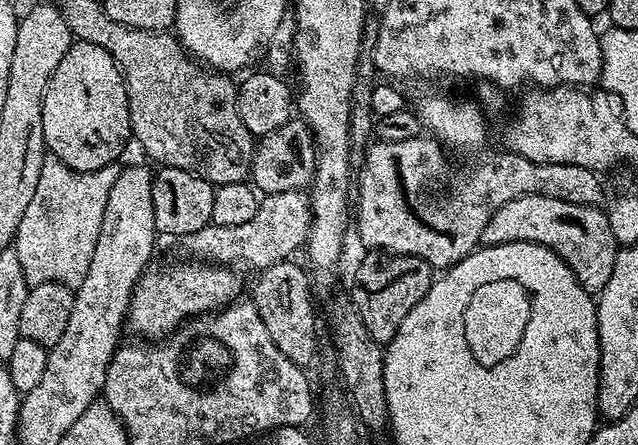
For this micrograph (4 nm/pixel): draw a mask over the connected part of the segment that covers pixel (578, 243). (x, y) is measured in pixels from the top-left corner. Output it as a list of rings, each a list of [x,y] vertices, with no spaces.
[[[522,195],[518,199],[510,199],[510,203],[498,207],[498,211],[490,215],[490,223],[482,227],[480,245],[501,245],[502,243],[534,243],[546,246],[564,260],[570,267],[570,271],[574,271],[578,283],[582,283],[587,293],[593,295],[600,294],[602,287],[606,287],[606,283],[610,280],[618,248],[614,231],[610,231],[610,219],[603,208],[582,203],[566,203],[562,199],[550,199],[546,195]]]

